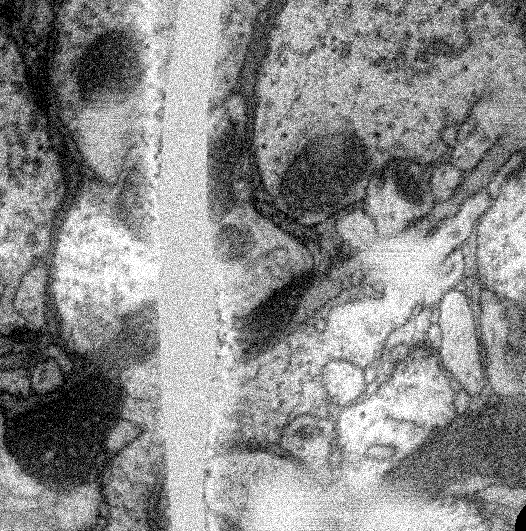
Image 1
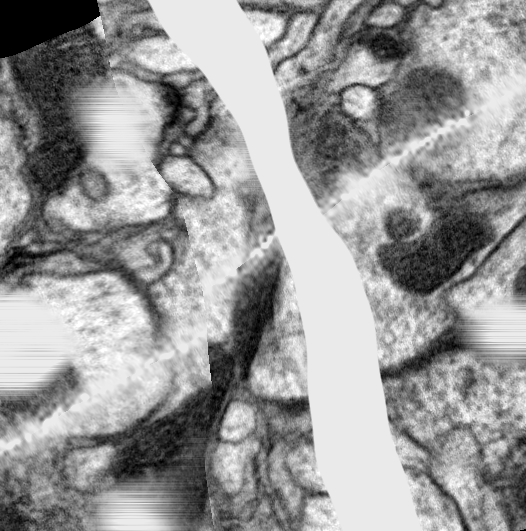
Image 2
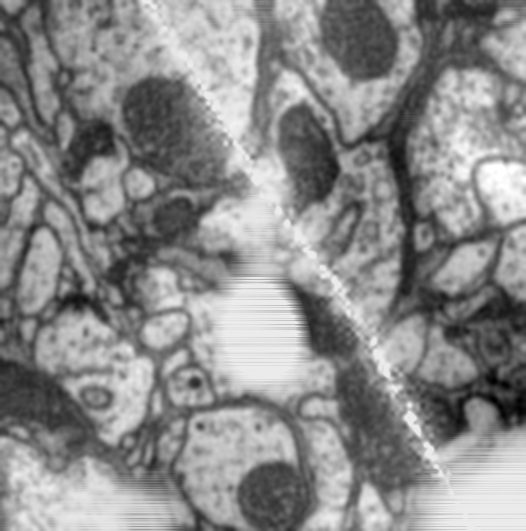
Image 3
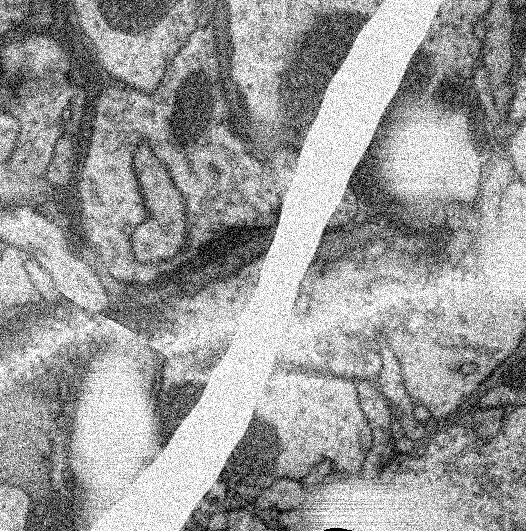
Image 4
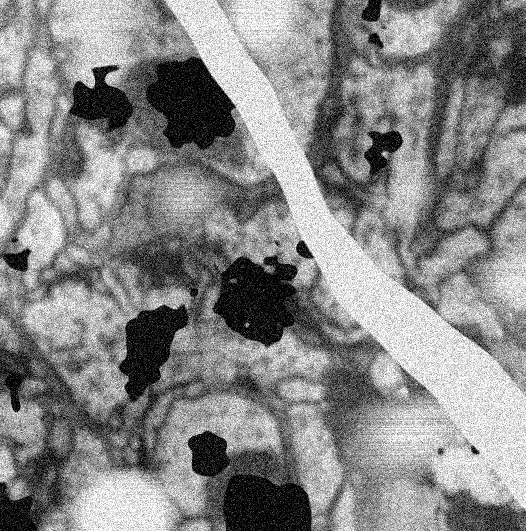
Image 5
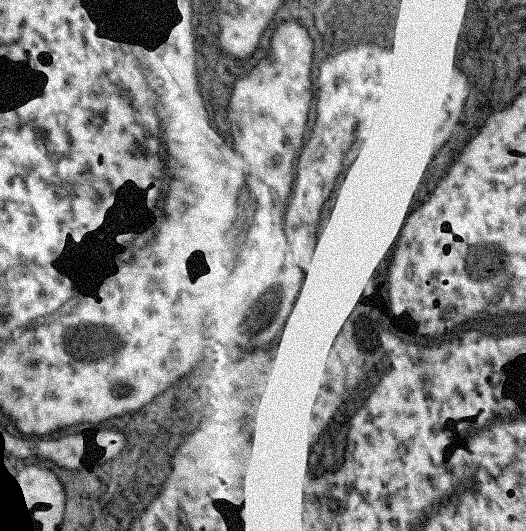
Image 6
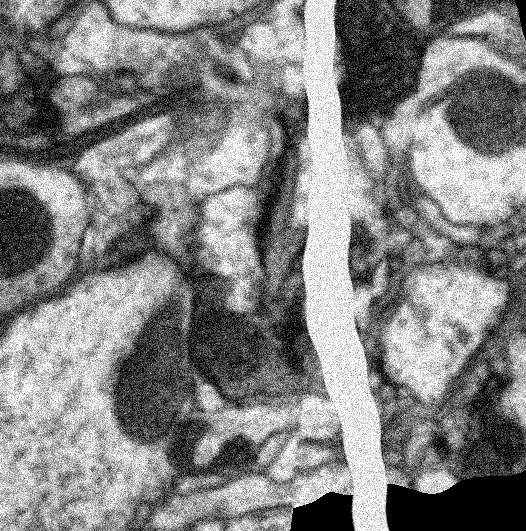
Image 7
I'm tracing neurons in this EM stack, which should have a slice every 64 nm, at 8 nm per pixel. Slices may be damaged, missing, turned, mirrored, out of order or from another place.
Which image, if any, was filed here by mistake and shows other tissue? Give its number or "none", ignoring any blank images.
6

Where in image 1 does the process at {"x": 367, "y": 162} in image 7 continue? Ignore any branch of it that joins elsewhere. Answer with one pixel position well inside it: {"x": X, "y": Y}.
{"x": 123, "y": 432}

